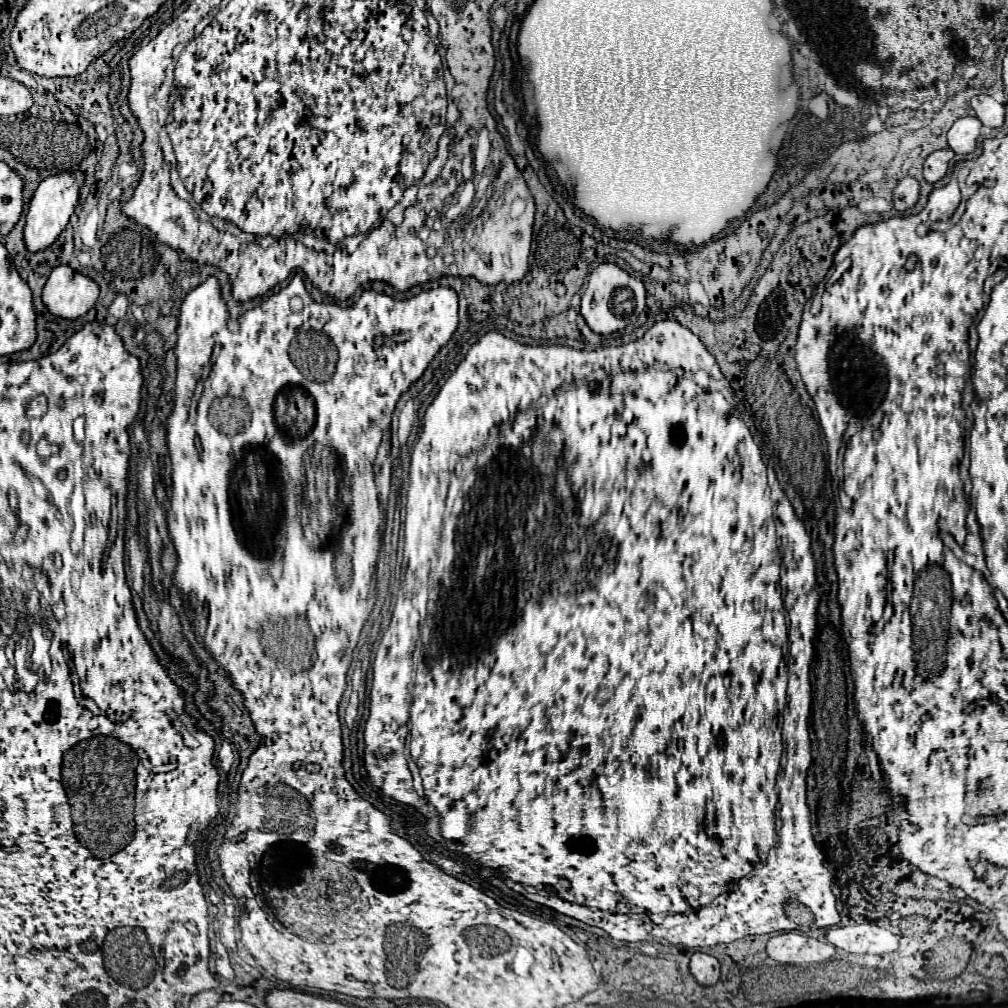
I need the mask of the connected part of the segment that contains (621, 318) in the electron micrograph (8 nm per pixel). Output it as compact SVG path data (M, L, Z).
M604 262L600 264L588 280L588 288L582 294L582 308L580 314L596 334L612 334L618 330L624 330L628 324L628 318L634 314L640 314L646 308L646 288L642 280L630 276L626 270L622 270L616 264Z

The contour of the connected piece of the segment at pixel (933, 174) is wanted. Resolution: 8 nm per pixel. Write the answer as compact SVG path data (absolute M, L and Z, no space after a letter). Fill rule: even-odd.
M944 148L944 150L936 150L932 152L926 162L924 162L924 168L922 168L922 174L928 182L938 182L940 178L944 178L946 170L948 170L948 162L954 158L954 152L950 148Z

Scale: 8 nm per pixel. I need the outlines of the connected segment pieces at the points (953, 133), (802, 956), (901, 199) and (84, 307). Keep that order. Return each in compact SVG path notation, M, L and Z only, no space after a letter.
M974 116L958 118L948 130L948 146L956 154L970 154L976 148L976 138L980 136L982 122Z
M784 932L774 934L768 940L766 952L782 964L814 964L830 960L836 954L836 948L800 932Z
M904 176L894 188L894 196L892 196L894 208L900 210L900 212L912 208L916 204L916 200L918 200L918 190L920 190L918 180L912 178L912 176Z
M60 264L52 270L42 290L42 302L48 308L48 312L68 320L84 316L94 306L96 298L98 298L96 282L74 272L66 264Z

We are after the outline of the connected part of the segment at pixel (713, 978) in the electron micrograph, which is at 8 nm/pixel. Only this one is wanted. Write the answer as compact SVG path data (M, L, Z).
M694 952L690 958L690 972L700 986L714 986L720 976L720 964L710 954Z

